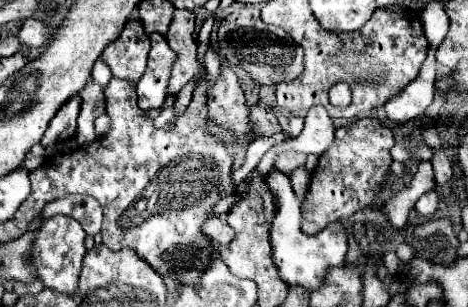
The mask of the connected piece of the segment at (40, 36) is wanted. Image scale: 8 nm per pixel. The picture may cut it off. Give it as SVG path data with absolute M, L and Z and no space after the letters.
M29 19L23 23L23 29L17 33L17 37L25 47L43 47L49 39L49 25L39 19Z

